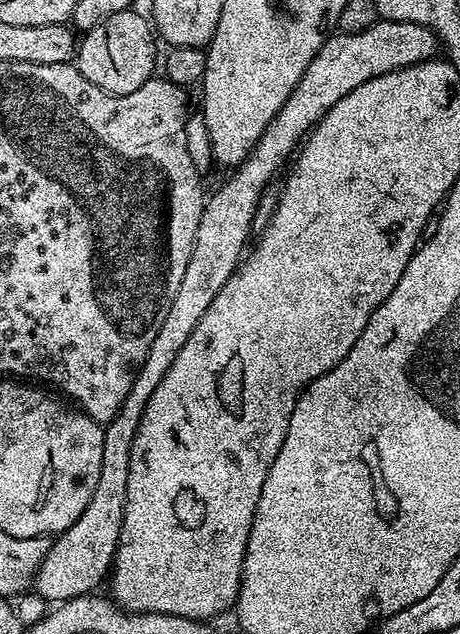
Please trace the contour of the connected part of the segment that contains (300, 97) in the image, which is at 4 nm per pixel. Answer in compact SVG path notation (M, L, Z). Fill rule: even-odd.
M381 18L354 34L334 33L325 41L323 48L319 48L315 60L307 64L307 72L303 72L299 84L295 84L291 96L287 96L287 104L283 104L283 108L275 114L275 120L271 120L263 136L259 136L255 148L249 151L249 157L236 166L230 173L233 175L214 194L210 193L206 197L203 216L199 216L199 228L195 228L191 260L187 260L179 292L175 292L175 300L171 300L171 308L167 308L167 317L155 332L155 340L151 340L151 348L137 369L137 375L127 392L127 400L119 404L116 416L104 423L103 465L99 468L99 484L93 499L87 504L83 516L71 524L71 528L52 539L47 556L33 578L32 589L46 603L60 604L84 594L93 594L96 586L104 578L106 581L110 577L113 557L117 554L117 541L123 528L131 444L135 444L135 432L139 430L139 420L143 420L147 400L151 400L151 392L159 388L159 380L163 380L167 368L171 368L175 356L183 344L187 344L187 336L195 332L195 324L199 324L203 312L211 308L211 300L219 296L219 288L231 280L241 265L247 250L245 241L249 233L255 230L255 208L262 194L270 189L272 182L269 181L281 169L286 169L309 131L332 106L343 100L343 96L355 92L359 84L367 84L367 80L375 76L426 62L429 58L438 57L438 54L437 35L429 27L411 24L407 20Z

